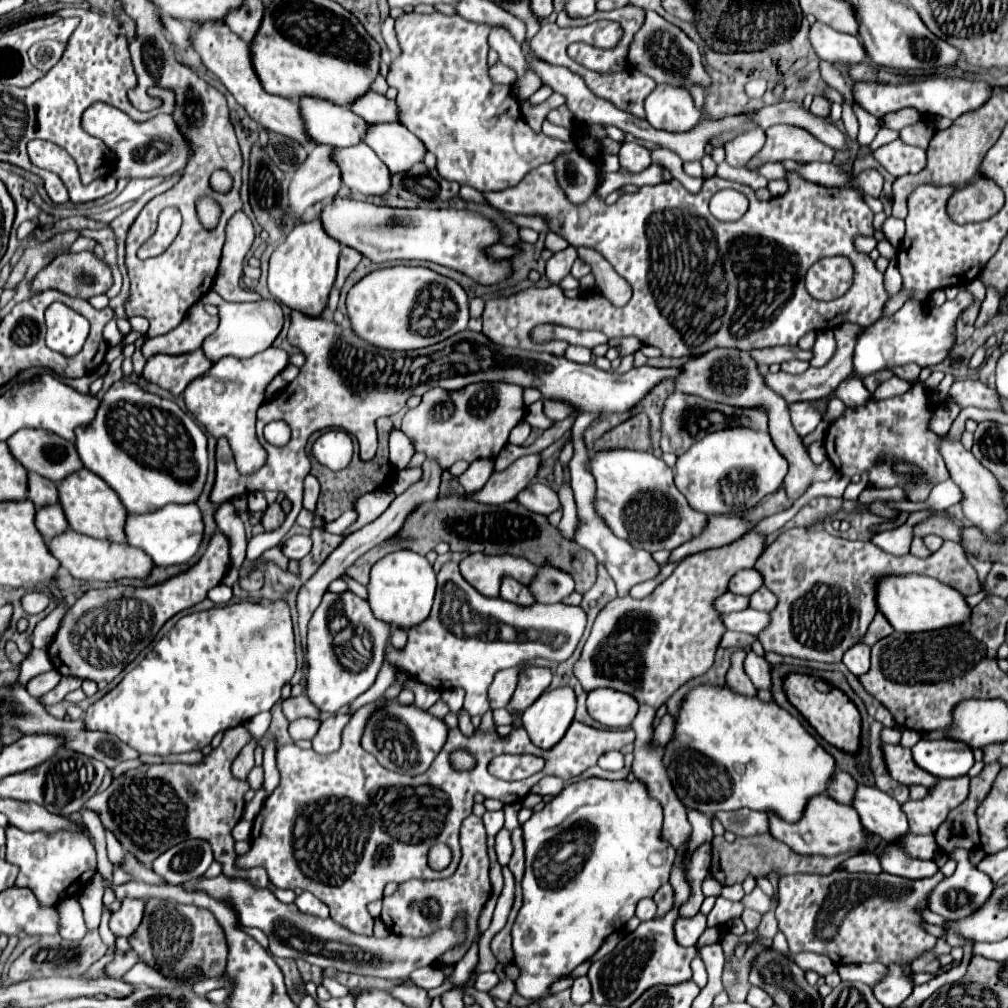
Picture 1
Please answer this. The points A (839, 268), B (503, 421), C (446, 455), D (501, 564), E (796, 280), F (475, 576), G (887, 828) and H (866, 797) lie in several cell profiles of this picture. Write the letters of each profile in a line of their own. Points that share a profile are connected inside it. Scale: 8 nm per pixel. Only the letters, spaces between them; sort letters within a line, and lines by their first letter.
A
B C
D F
E
G H

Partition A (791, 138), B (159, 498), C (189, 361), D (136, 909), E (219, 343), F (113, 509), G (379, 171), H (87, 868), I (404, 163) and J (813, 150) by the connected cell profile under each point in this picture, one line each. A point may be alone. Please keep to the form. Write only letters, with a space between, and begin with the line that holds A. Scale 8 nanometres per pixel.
A J
B
C
D
E
F
G
H
I

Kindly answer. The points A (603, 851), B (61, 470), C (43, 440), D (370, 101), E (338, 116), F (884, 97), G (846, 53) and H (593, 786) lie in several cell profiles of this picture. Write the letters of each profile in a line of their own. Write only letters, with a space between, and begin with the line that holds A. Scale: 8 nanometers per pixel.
A H
B C
D
E
F
G

